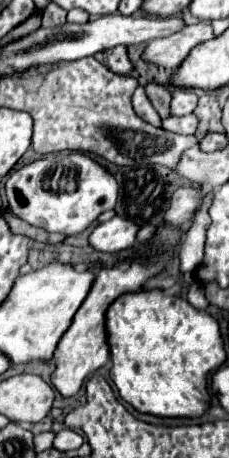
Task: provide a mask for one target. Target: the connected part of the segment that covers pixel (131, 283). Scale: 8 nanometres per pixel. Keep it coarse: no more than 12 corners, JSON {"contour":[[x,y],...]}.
{"contour":[[103,268],[55,350],[53,386],[75,396],[109,362],[105,310],[165,268]]}

